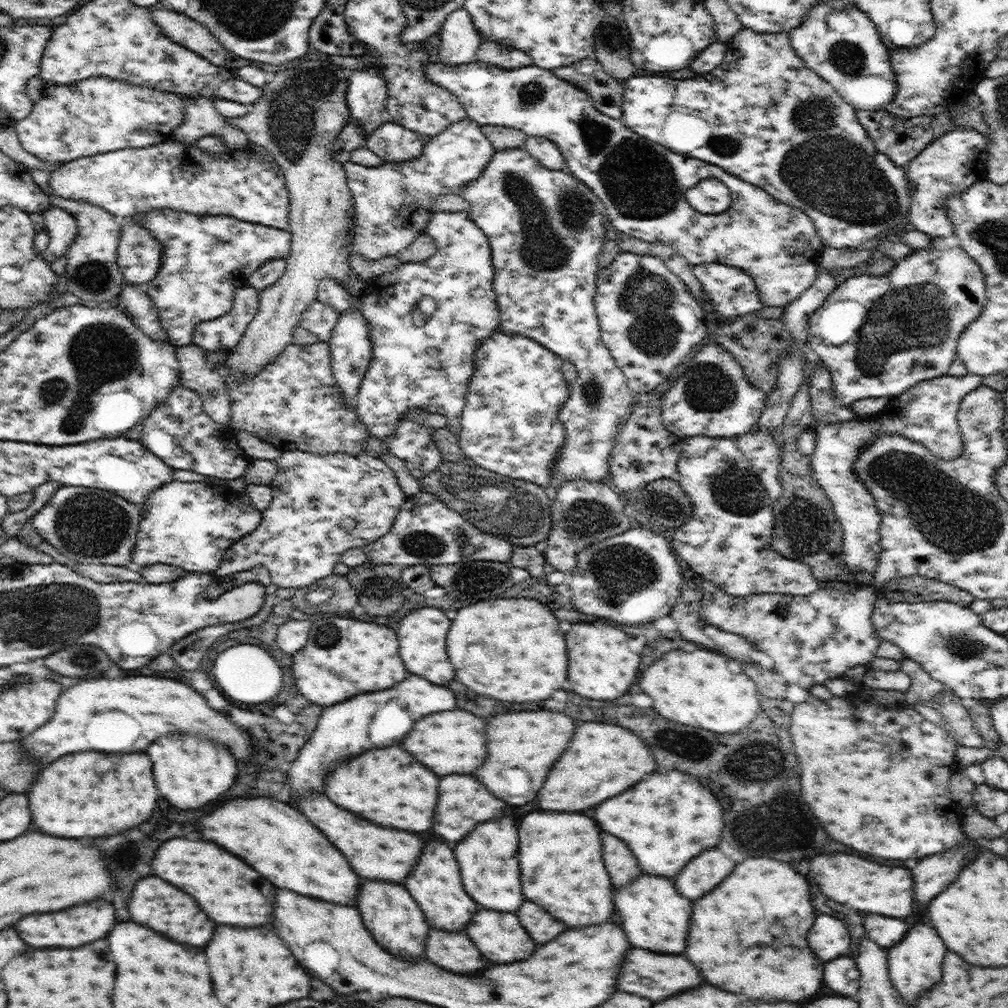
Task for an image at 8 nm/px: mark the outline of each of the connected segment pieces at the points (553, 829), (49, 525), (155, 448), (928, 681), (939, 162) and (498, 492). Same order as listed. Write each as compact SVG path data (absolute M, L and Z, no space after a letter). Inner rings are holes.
M530 812L518 824L522 892L546 908L566 926L602 924L614 912L612 882L602 862L600 830L596 822L578 812Z
M62 485L32 517L31 523L42 540L79 564L131 566L143 506L130 504L107 490Z
M181 382L141 423L143 431L139 441L176 470L192 470L221 480L238 479L252 462L238 445L234 428L216 422L204 410L199 394Z
M904 656L900 661L901 669L910 675L911 685L904 691L905 704L930 703L935 694L947 693L943 682L932 678L923 666L915 660Z
M958 127L934 139L905 167L911 188L908 218L914 228L930 238L947 238L954 233L945 200L968 190L976 181L986 179L989 140L985 134L970 127Z
M468 457L458 462L442 461L438 469L418 481L422 491L438 496L468 522L484 532L503 537L516 547L535 546L541 540L545 541L553 526L553 501L548 498L545 487L484 470Z

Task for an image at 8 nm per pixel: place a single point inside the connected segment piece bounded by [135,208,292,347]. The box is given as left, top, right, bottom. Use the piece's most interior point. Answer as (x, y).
(205, 258)

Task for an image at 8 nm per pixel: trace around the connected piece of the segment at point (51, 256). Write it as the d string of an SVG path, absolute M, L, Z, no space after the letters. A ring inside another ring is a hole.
M52 205L43 213L44 229L50 237L50 244L42 256L46 263L50 264L64 255L68 247L74 243L78 235L78 226L74 218L67 210Z

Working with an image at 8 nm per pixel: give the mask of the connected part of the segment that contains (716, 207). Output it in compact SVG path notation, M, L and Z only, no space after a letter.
M717 178L704 179L685 192L688 204L702 214L721 214L731 205L730 189Z

